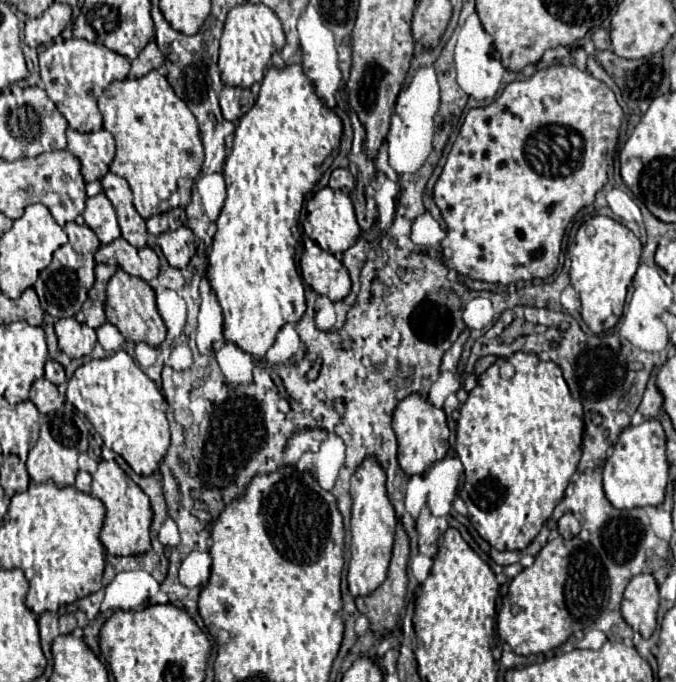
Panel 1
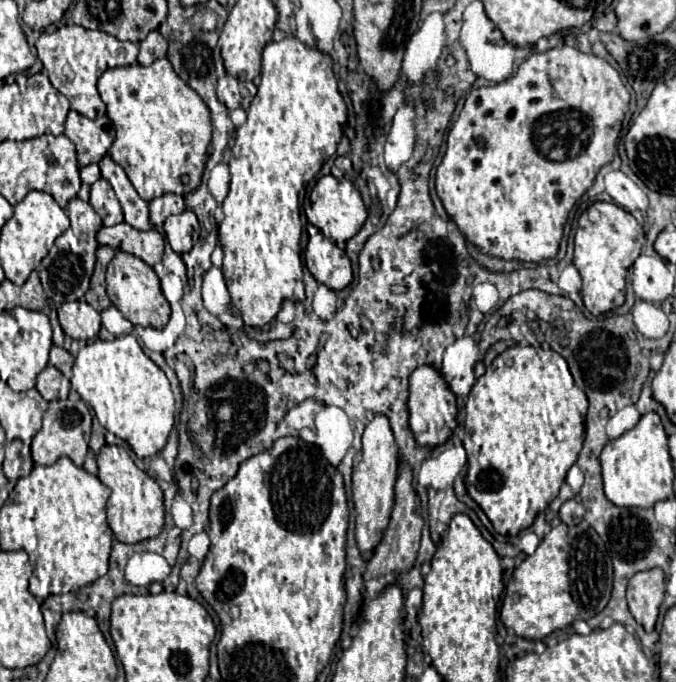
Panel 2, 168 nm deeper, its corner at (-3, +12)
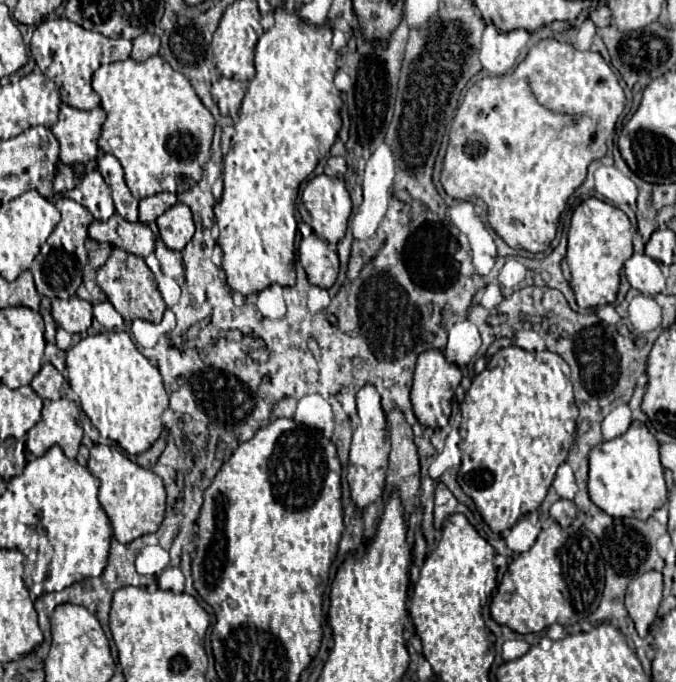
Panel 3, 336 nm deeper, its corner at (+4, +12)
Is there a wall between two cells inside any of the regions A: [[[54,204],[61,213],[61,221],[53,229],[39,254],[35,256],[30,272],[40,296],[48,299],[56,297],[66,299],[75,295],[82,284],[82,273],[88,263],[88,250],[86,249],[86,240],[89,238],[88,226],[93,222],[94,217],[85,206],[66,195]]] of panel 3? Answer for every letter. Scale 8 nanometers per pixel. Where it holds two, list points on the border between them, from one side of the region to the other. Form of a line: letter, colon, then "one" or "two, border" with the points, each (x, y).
A: one

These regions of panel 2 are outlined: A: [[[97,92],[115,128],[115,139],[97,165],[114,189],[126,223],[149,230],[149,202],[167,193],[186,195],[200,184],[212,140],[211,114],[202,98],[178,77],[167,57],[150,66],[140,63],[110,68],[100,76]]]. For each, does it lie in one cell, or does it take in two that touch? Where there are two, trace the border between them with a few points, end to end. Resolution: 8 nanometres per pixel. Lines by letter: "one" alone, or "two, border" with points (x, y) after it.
A: two, border (107, 156), (109, 155), (123, 169), (135, 191), (148, 202)

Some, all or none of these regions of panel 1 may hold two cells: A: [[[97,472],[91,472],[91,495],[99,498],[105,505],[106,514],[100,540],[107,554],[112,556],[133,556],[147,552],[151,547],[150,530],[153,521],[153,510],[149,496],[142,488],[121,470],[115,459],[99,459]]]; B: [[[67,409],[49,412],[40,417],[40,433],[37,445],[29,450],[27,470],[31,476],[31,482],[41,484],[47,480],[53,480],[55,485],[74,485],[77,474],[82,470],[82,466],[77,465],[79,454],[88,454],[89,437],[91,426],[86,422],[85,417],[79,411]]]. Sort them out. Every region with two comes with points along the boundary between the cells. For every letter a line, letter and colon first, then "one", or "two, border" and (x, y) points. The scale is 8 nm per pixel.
A: one
B: one

